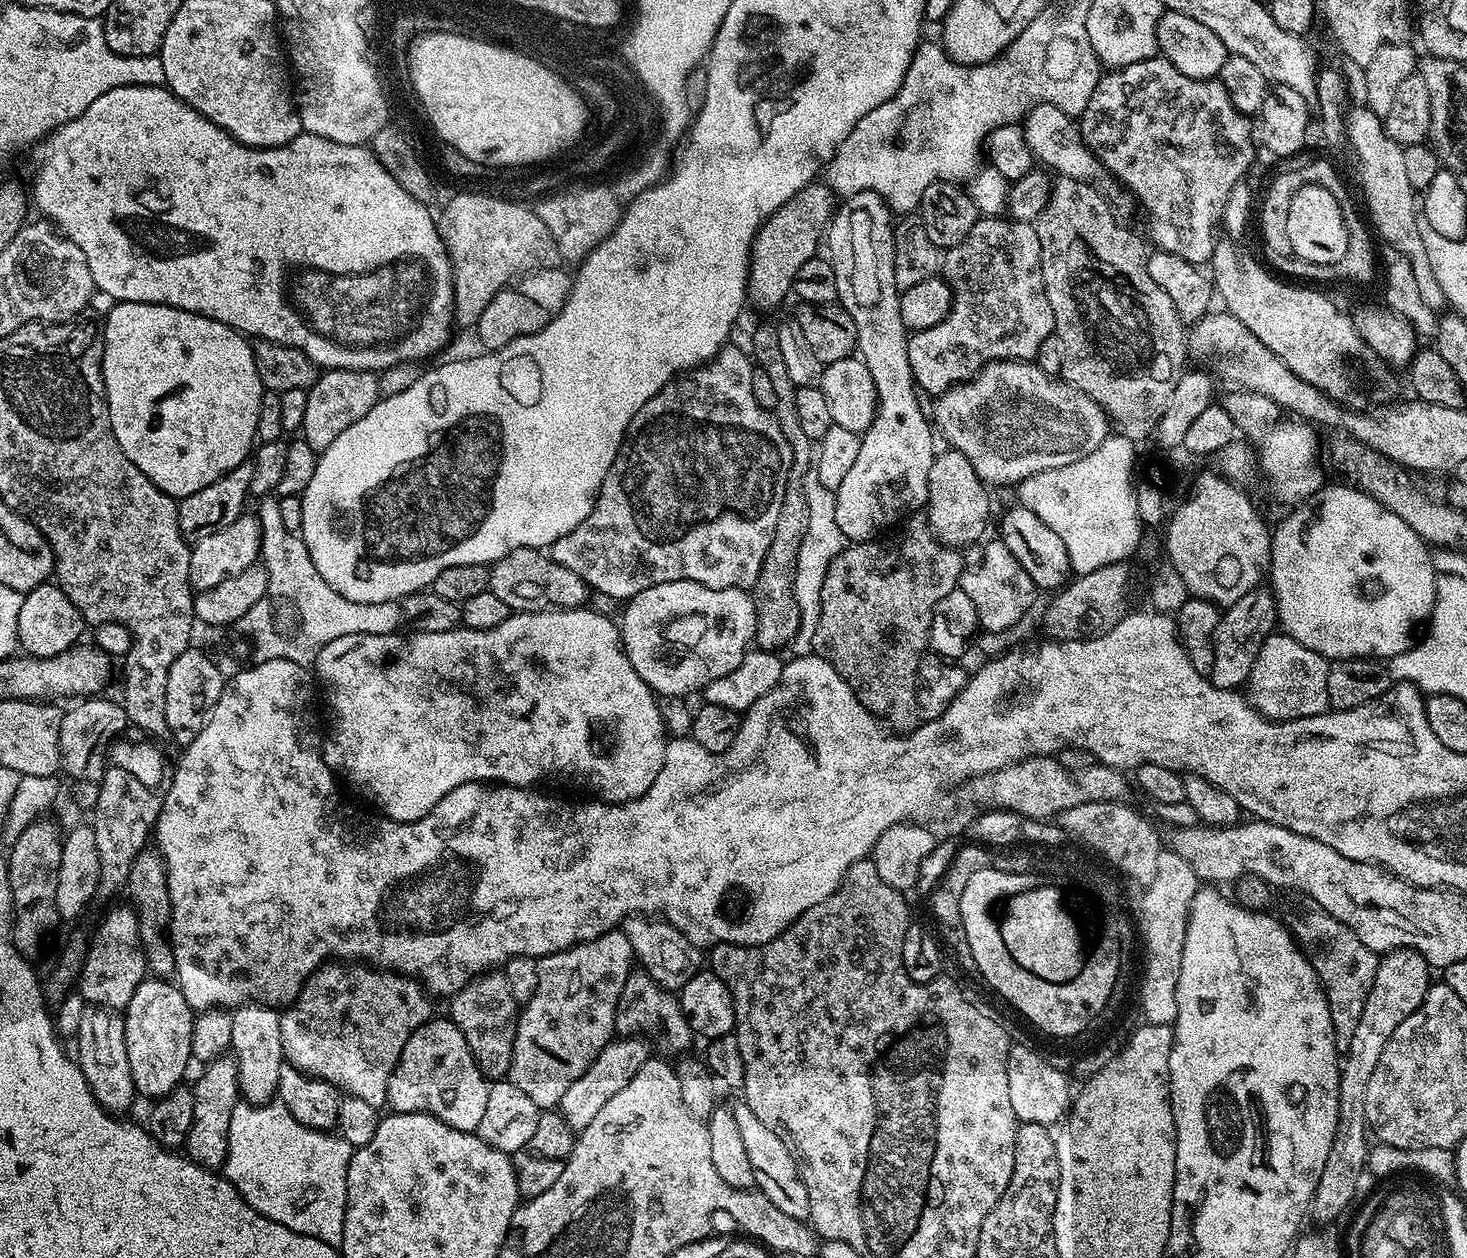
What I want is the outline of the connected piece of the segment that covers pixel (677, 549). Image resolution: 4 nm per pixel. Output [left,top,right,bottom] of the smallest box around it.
[550,347,792,602]

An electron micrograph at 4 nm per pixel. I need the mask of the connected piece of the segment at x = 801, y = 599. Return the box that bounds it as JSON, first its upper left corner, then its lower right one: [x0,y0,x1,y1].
[790,482,846,656]

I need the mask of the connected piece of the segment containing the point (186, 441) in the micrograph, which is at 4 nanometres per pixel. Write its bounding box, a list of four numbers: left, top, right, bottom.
[102,300,266,498]

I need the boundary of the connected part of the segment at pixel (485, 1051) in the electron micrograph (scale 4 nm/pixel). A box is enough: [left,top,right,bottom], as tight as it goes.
[449,970,520,1079]

